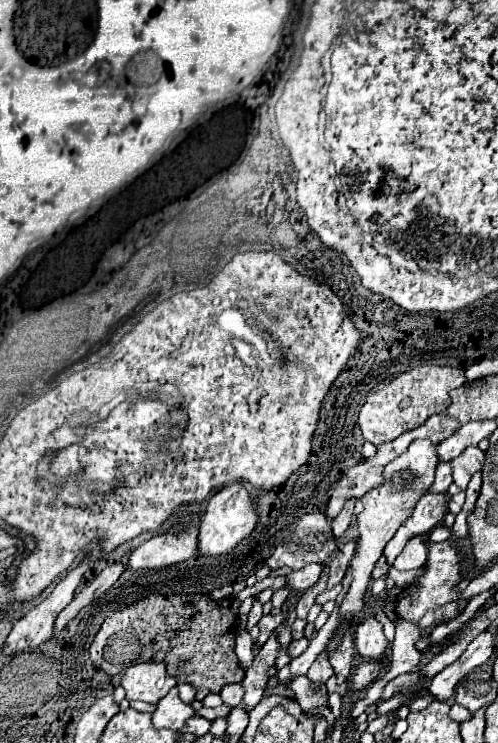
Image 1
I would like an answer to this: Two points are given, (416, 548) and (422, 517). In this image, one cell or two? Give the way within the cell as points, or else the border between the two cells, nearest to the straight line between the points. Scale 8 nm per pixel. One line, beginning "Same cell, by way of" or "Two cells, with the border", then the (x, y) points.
Two cells, with the border (393, 567), (397, 556), (401, 555), (403, 548), (411, 538), (418, 535), (425, 537)

